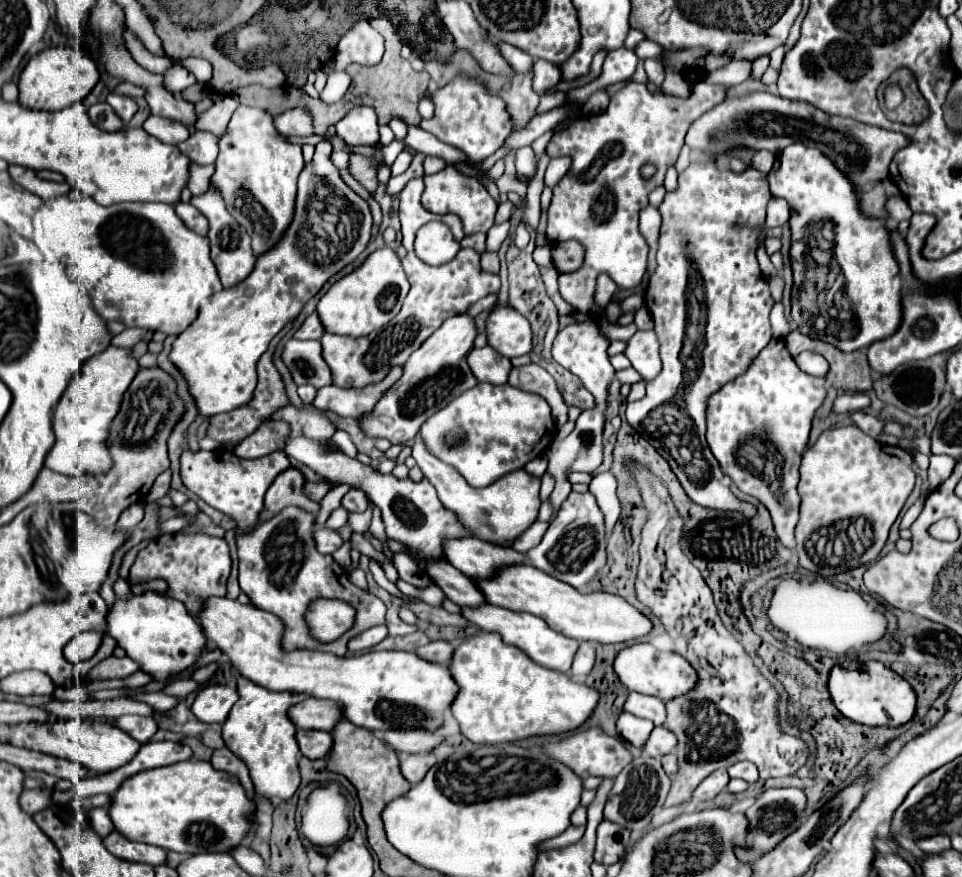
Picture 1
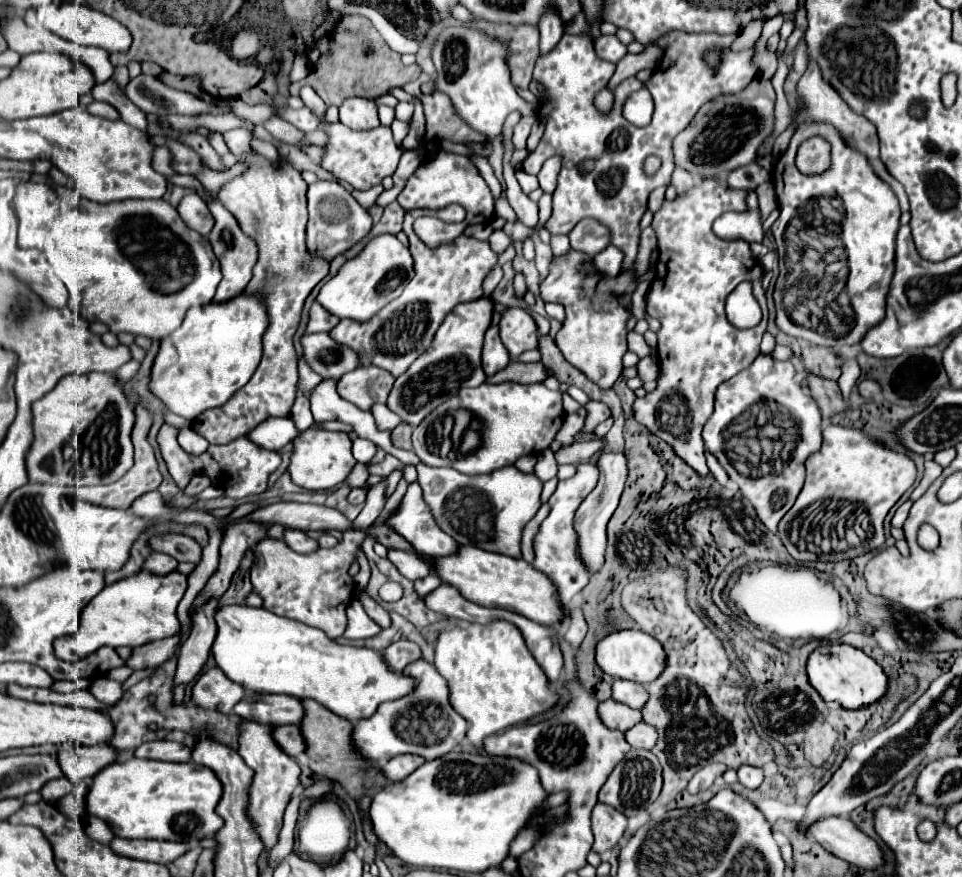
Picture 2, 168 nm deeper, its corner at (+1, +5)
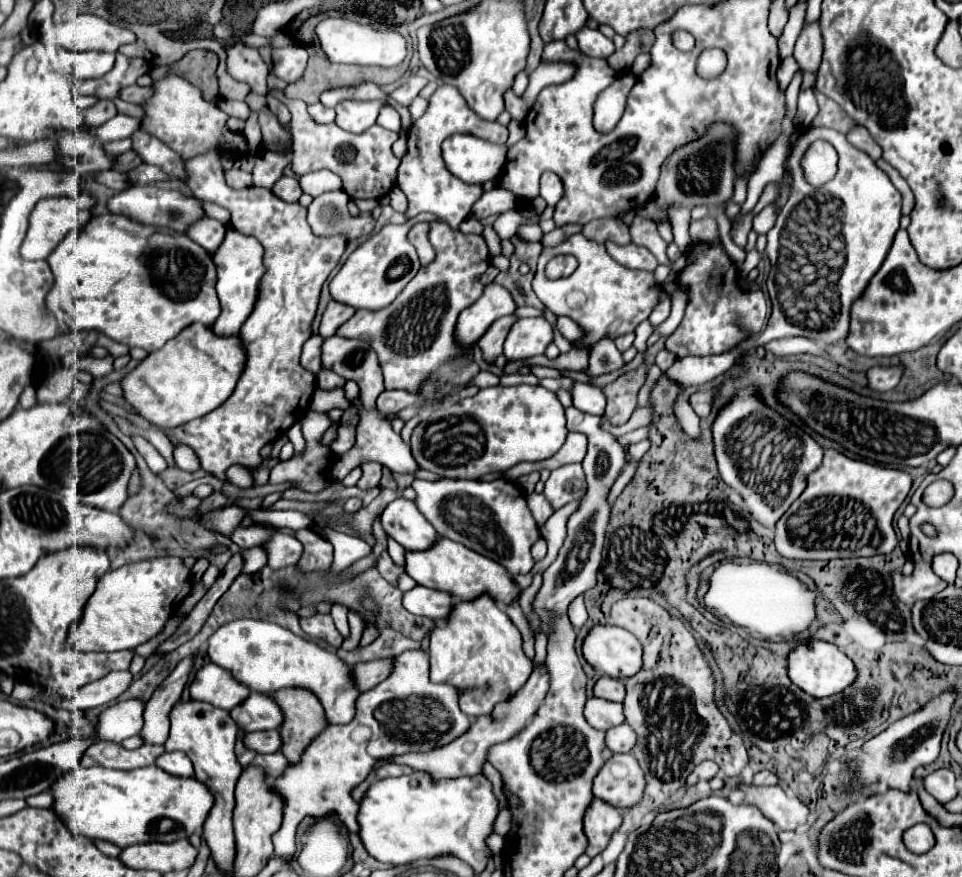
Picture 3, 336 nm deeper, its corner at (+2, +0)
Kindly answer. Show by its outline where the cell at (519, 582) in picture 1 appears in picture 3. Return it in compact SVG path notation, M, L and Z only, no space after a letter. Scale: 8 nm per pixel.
M440 537L438 543L434 547L430 547L428 551L406 553L406 573L418 585L448 591L458 601L474 601L476 597L482 597L484 593L488 593L496 603L510 605L520 595L518 583L508 575L508 571L504 567L500 567L500 563L496 563L480 553L474 553L472 549L468 549L460 543L448 541L444 537Z

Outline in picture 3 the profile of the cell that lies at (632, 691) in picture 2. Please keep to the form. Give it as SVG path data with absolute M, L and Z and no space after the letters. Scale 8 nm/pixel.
M600 677L598 683L594 685L594 695L606 701L616 701L622 703L626 697L626 687L624 681L612 679L612 677Z

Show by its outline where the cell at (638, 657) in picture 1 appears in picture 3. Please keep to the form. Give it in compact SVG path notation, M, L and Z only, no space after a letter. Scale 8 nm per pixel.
M596 625L582 645L586 661L602 675L630 679L642 669L642 643L616 625Z

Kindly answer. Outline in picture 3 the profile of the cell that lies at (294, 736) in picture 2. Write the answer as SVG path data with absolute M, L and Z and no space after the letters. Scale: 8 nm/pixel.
M256 731L256 733L246 733L244 743L246 747L258 753L276 753L282 747L282 737L280 731Z

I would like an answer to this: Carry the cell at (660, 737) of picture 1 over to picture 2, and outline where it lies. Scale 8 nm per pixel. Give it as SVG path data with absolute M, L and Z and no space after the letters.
M639 722L637 726L633 726L625 732L625 740L631 744L631 748L651 750L657 742L657 730L645 722Z

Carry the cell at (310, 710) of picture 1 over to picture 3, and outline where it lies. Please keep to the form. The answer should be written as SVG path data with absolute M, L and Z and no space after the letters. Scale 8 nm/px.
M252 691L248 699L230 711L230 717L244 731L270 731L280 729L284 723L284 713L278 703L264 693Z

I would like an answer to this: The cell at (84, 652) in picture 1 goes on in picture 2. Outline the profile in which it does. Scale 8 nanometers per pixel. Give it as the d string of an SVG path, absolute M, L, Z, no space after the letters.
M141 570L129 578L105 586L81 612L81 624L77 632L57 638L57 642L53 644L57 658L75 662L93 654L101 646L141 646L177 634L181 630L181 624L175 612L185 590L187 576L177 570L165 576Z

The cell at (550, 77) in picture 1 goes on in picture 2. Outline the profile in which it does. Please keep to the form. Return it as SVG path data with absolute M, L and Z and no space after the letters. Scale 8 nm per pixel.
M547 8L547 12L541 16L539 30L541 30L541 54L547 54L561 40L565 32L565 22L561 22L561 16L555 12L555 8Z

